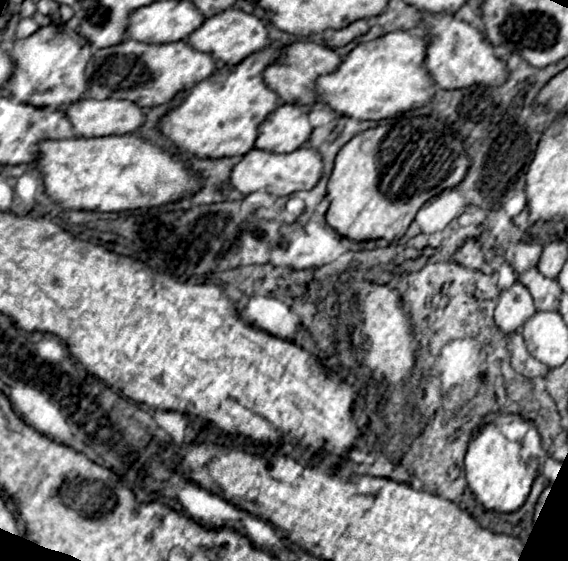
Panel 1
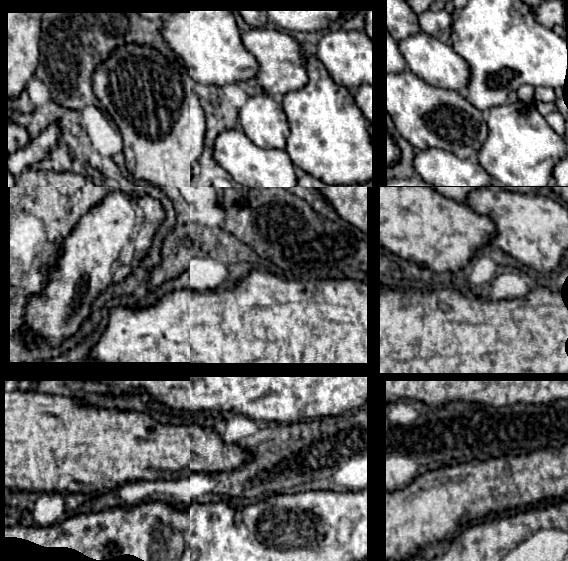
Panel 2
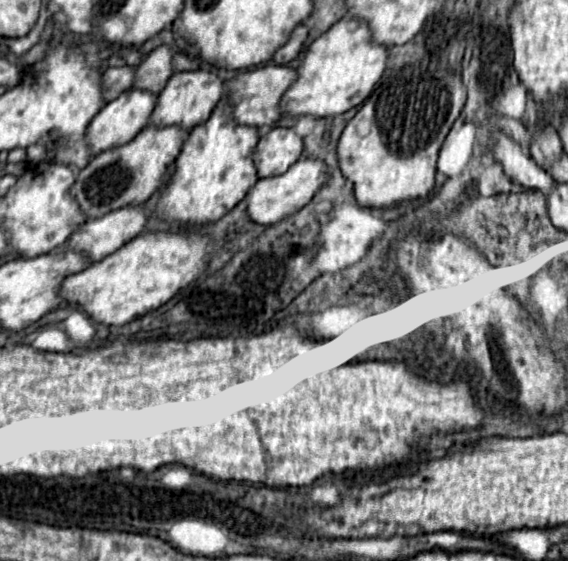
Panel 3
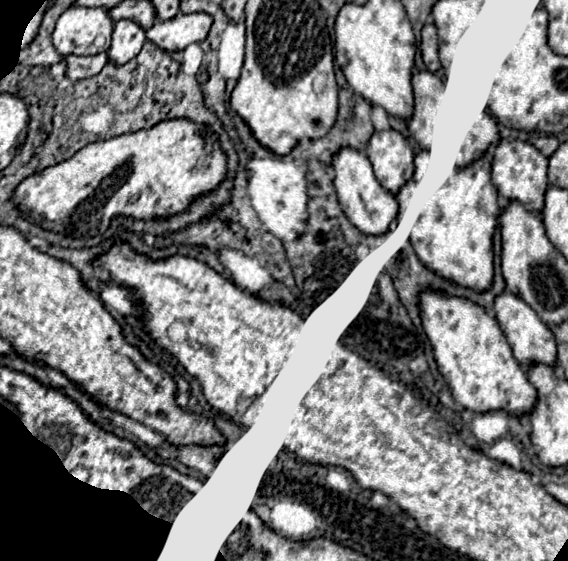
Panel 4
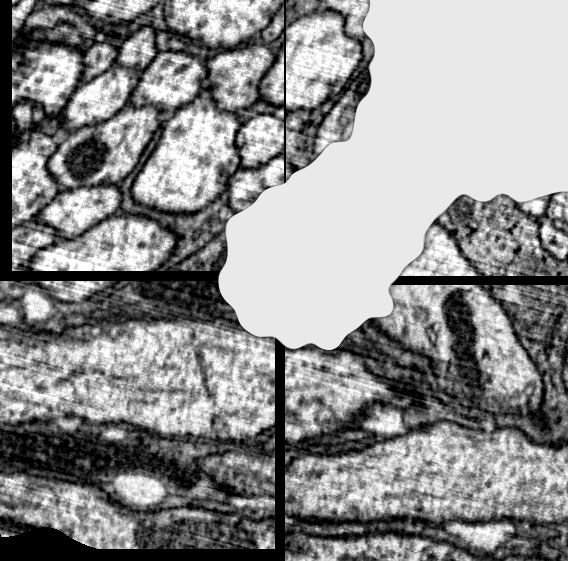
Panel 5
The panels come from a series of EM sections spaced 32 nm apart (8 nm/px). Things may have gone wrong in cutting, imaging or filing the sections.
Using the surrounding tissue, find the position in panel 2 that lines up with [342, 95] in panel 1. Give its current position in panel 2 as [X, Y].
[224, 65]

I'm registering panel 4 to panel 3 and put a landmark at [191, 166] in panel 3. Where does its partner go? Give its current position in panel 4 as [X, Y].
[475, 223]

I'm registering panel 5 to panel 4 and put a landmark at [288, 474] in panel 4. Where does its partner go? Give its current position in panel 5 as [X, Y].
[170, 457]

